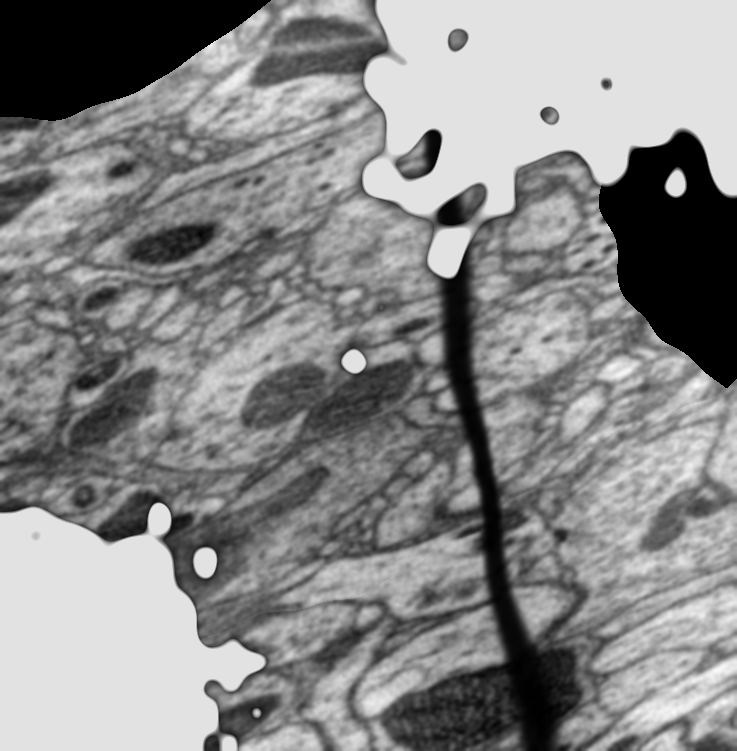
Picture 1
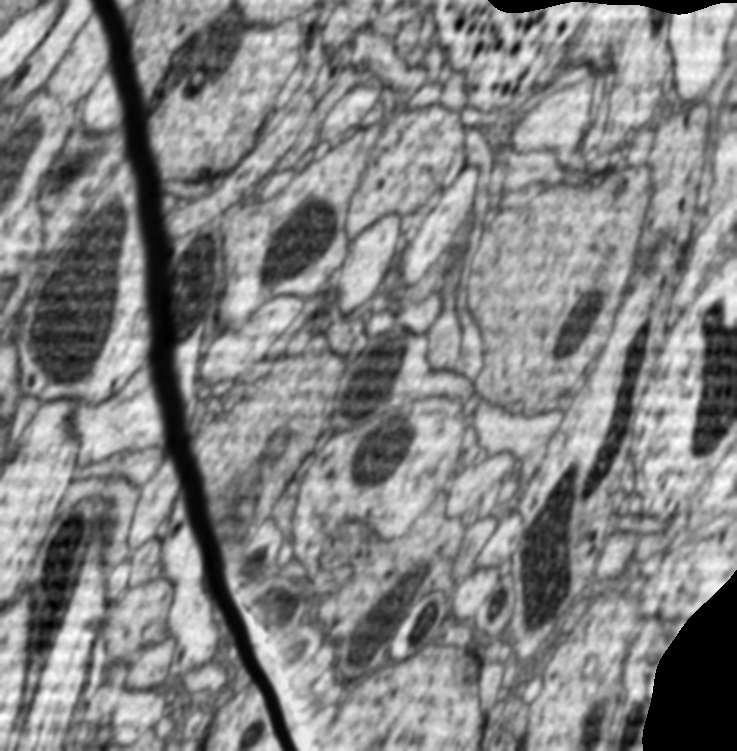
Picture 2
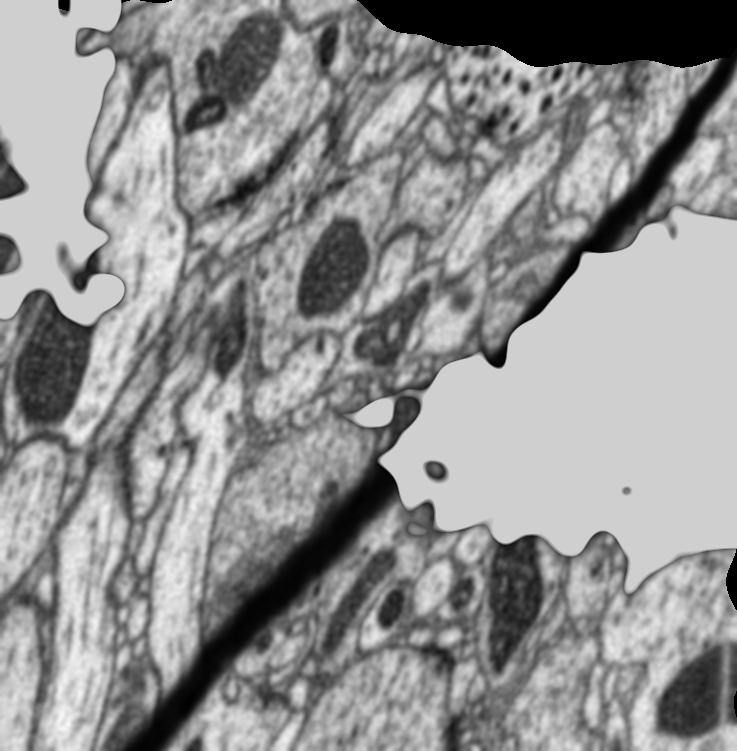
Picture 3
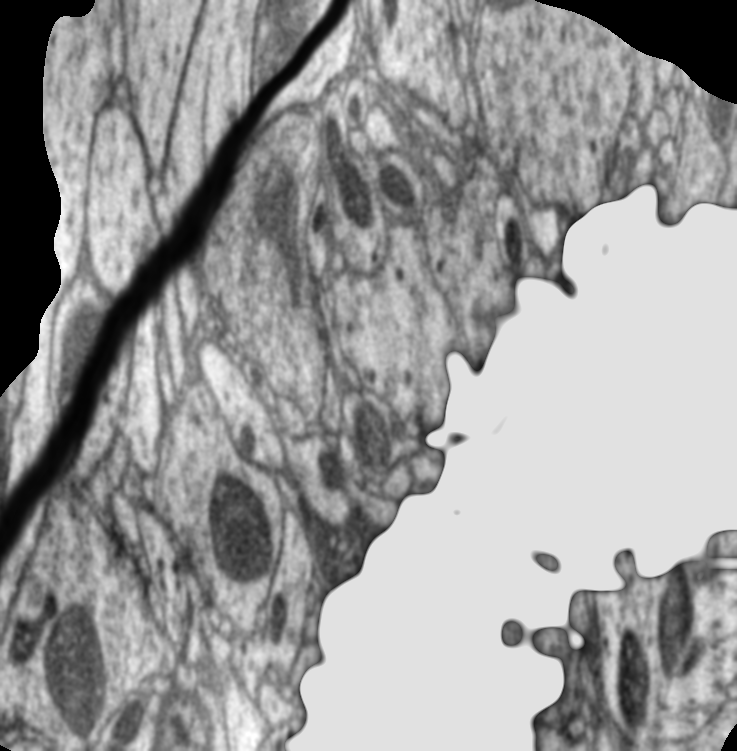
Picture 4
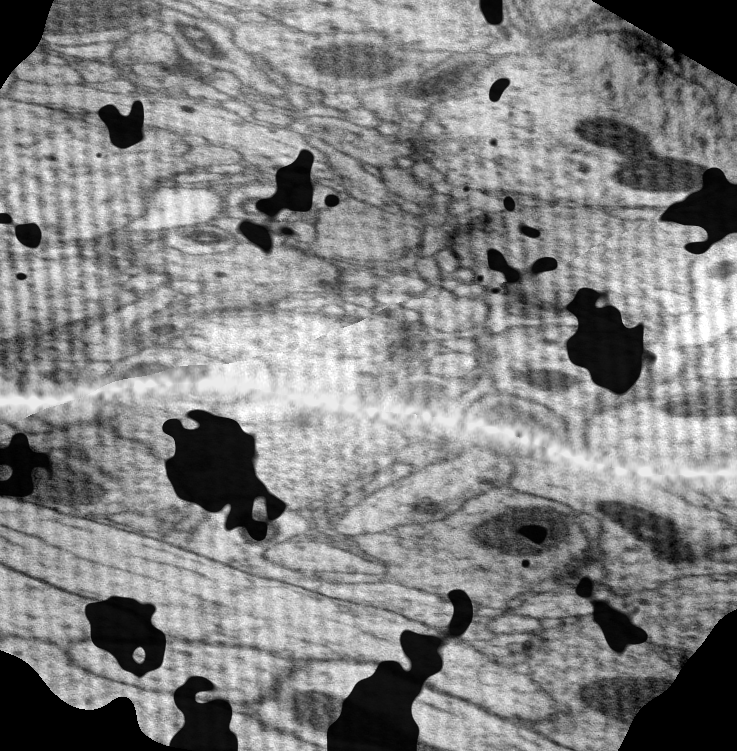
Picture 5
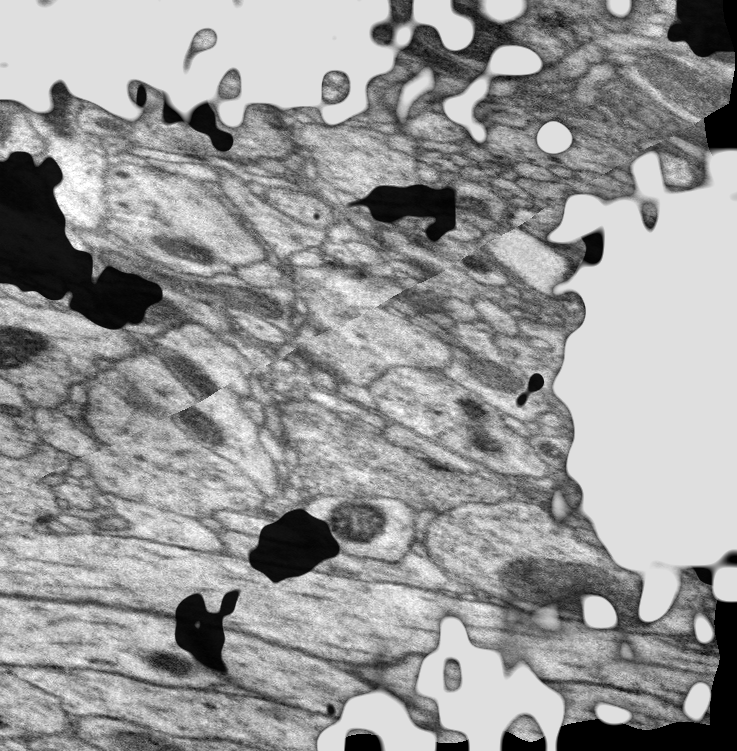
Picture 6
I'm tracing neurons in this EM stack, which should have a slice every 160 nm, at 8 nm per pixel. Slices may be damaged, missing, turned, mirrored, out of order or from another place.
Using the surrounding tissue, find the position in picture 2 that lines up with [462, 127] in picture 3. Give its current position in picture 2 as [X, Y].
[435, 104]

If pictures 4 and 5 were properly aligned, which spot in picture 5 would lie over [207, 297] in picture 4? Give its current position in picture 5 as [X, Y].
[314, 516]

